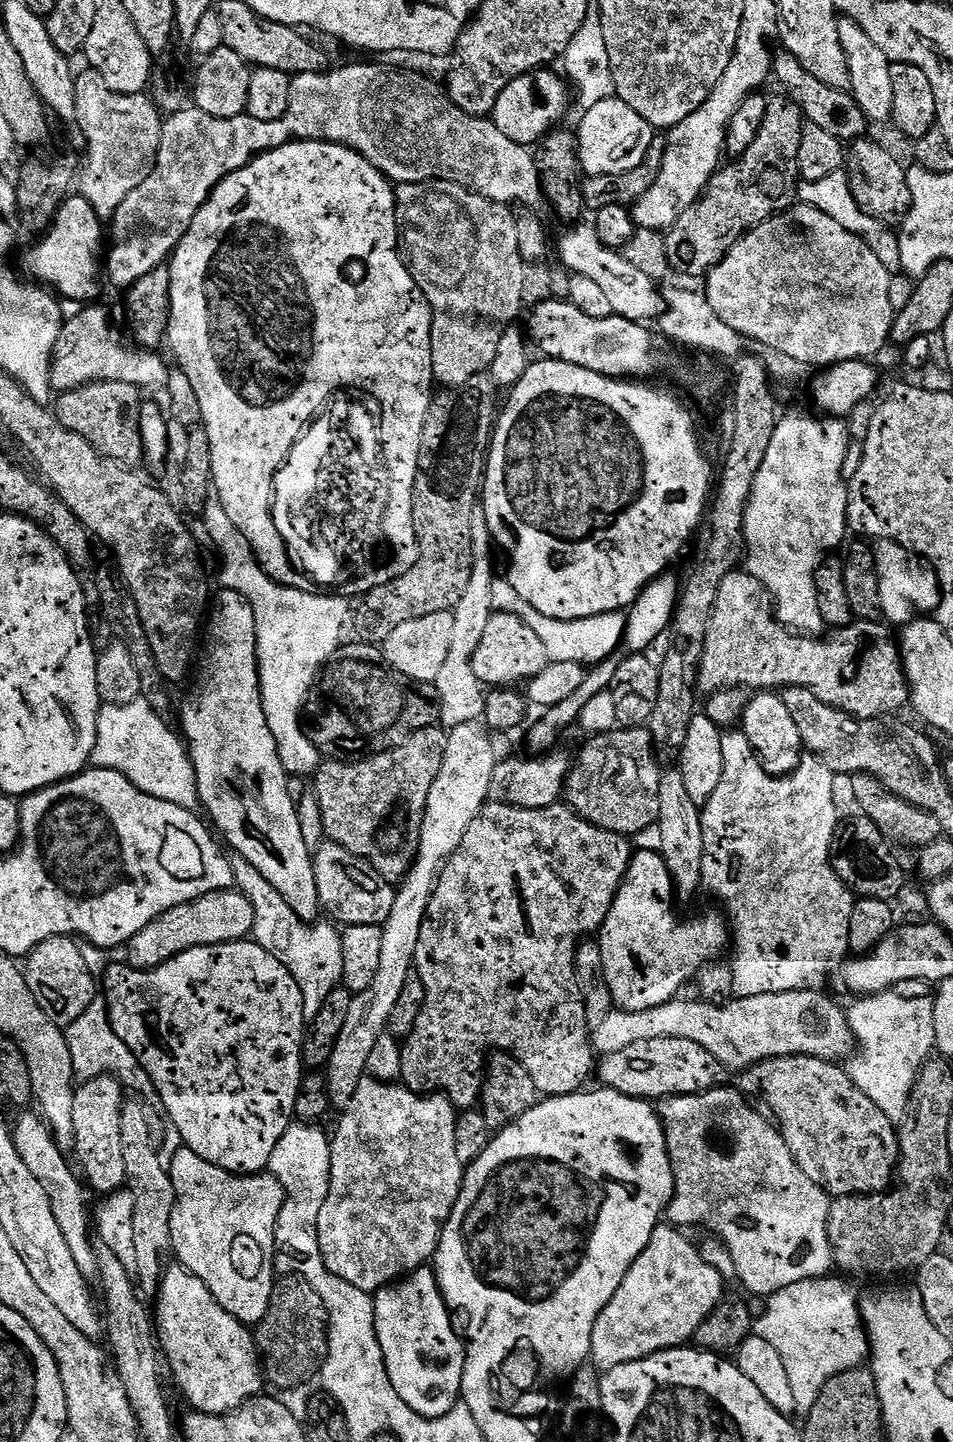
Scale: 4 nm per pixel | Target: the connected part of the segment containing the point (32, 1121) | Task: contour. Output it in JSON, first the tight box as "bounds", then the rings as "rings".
{"bounds":[11,1111,98,1277],"rings":[[[35,1111],[33,1112],[18,1117],[16,1124],[14,1120],[14,1127],[11,1129],[12,1141],[16,1144],[22,1162],[26,1164],[26,1170],[30,1170],[30,1174],[38,1178],[42,1190],[46,1190],[50,1210],[54,1210],[54,1218],[58,1218],[58,1226],[62,1226],[66,1246],[70,1246],[70,1254],[74,1254],[74,1262],[78,1265],[78,1270],[82,1270],[82,1274],[86,1277],[95,1277],[98,1273],[98,1262],[94,1236],[90,1231],[90,1204],[88,1208],[88,1200],[84,1197],[84,1190],[80,1186],[81,1179],[74,1170],[72,1173],[64,1158],[65,1153],[56,1143],[56,1137],[52,1135],[47,1123]]]}

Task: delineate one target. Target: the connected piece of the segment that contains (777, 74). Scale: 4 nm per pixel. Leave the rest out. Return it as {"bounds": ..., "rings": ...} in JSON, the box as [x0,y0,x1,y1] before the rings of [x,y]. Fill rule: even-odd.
{"bounds":[772,50,870,142],"rings":[[[783,50],[777,51],[772,57],[772,76],[784,87],[781,88],[783,95],[800,107],[807,123],[822,126],[822,130],[826,130],[826,134],[834,134],[834,138],[838,138],[841,142],[862,140],[869,135],[870,122],[866,118],[866,114],[862,114],[851,91],[831,88],[826,86],[826,82],[818,82],[818,78],[814,78],[814,74],[810,74],[810,70],[803,68],[798,62],[798,58],[794,58],[794,54]]]}

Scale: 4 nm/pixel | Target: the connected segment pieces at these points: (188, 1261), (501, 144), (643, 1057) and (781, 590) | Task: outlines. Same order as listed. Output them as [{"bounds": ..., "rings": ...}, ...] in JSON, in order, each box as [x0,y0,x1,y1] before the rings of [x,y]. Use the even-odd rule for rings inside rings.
[{"bounds":[170,1147,286,1326],"rings":[[[182,1147],[174,1155],[171,1170],[176,1201],[170,1218],[171,1251],[186,1270],[190,1270],[214,1294],[218,1306],[246,1326],[259,1324],[270,1306],[272,1286],[278,1279],[276,1271],[276,1227],[286,1199],[284,1187],[271,1174],[235,1176],[227,1167],[214,1166],[194,1150]]]},{"bounds":[106,64,545,290],"rings":[[[348,64],[345,68],[333,67],[331,70],[315,72],[314,74],[298,74],[292,76],[292,85],[290,86],[290,106],[286,110],[286,114],[282,114],[282,118],[278,118],[274,122],[258,122],[258,118],[250,115],[239,116],[238,118],[226,118],[219,120],[213,116],[202,115],[199,108],[195,106],[185,106],[180,112],[173,112],[165,119],[164,129],[162,130],[162,142],[158,146],[158,158],[156,165],[152,167],[152,172],[146,178],[146,182],[142,182],[142,186],[138,186],[138,190],[126,196],[126,202],[122,202],[122,206],[118,206],[116,215],[111,217],[112,232],[110,228],[110,240],[112,236],[112,249],[106,252],[106,280],[113,284],[116,288],[127,290],[131,288],[134,282],[138,282],[140,278],[146,278],[146,274],[150,274],[155,268],[161,267],[175,252],[176,247],[180,244],[180,239],[186,234],[186,230],[190,226],[190,222],[194,222],[194,214],[198,214],[198,210],[202,210],[202,206],[208,200],[208,196],[217,186],[222,183],[232,172],[237,172],[246,167],[255,156],[261,156],[263,152],[274,150],[283,144],[291,144],[293,140],[325,140],[331,144],[341,144],[350,150],[354,150],[358,154],[362,154],[362,158],[366,158],[366,162],[370,162],[370,166],[374,166],[383,176],[388,177],[393,185],[417,184],[418,182],[426,182],[427,180],[445,180],[446,182],[454,182],[460,184],[470,191],[478,193],[482,198],[493,200],[496,204],[505,206],[517,206],[521,204],[521,209],[536,210],[539,204],[545,203],[544,192],[540,188],[540,171],[536,169],[536,157],[525,145],[518,142],[510,142],[510,138],[506,138],[506,134],[502,134],[502,130],[498,130],[498,126],[494,126],[491,118],[483,116],[471,116],[466,114],[466,110],[462,110],[457,106],[452,97],[448,95],[443,83],[435,84],[428,76],[423,76],[420,72],[407,72],[404,68],[387,68],[384,64]]]},{"bounds":[598,1038,725,1102],"rings":[[[650,1038],[650,1042],[634,1042],[634,1046],[603,1057],[598,1064],[598,1080],[600,1076],[599,1083],[603,1087],[649,1102],[708,1092],[721,1083],[720,1075],[725,1072],[714,1054],[702,1050],[698,1042],[686,1042],[686,1038]]]},{"bounds":[743,412,850,634],"rings":[[[792,412],[789,416],[781,415],[777,419],[776,429],[772,432],[764,456],[756,468],[748,501],[744,504],[743,567],[770,597],[777,621],[797,634],[820,634],[825,631],[822,614],[818,614],[814,574],[820,561],[835,553],[845,543],[844,535],[849,535],[850,532],[848,485],[846,472],[845,476],[843,472],[844,463],[848,460],[848,428],[844,425],[847,423],[840,418],[816,416]]]}]

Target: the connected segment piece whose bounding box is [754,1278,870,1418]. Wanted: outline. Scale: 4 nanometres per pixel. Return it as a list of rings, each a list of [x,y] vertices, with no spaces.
[[[832,1279],[803,1280],[778,1290],[767,1297],[764,1313],[754,1320],[755,1335],[766,1338],[778,1350],[790,1377],[796,1412],[804,1418],[814,1410],[814,1402],[830,1378],[861,1367],[870,1356],[857,1293],[852,1293],[843,1279]]]

